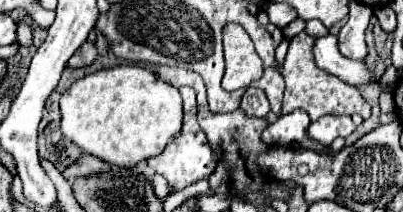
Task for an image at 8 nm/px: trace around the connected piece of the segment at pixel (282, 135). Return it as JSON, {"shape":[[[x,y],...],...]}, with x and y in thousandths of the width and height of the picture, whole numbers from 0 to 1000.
{"shape":[[[734,514],[715,542],[695,542],[670,599],[650,627],[650,665],[670,693],[710,693],[725,675],[744,675],[754,703],[779,703],[789,722],[824,722],[814,693],[794,675],[774,675],[759,646],[764,608],[764,542],[749,514]]]}

